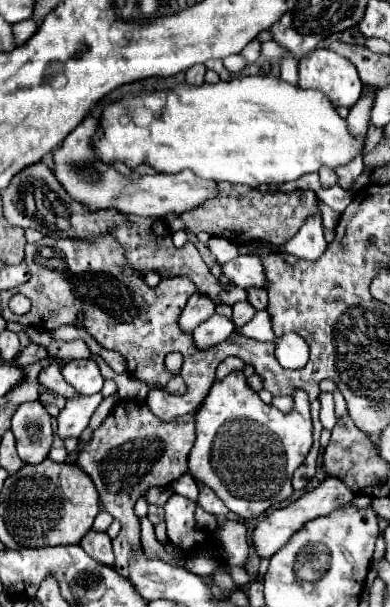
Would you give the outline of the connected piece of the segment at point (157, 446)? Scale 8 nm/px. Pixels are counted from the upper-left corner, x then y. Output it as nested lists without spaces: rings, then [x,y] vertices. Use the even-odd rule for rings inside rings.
[[[121,399],[101,427],[93,431],[93,437],[79,447],[77,465],[93,479],[101,503],[121,523],[121,531],[113,539],[113,551],[115,569],[119,569],[123,577],[127,577],[127,557],[131,557],[131,549],[139,545],[139,523],[133,505],[147,485],[171,485],[187,471],[187,453],[195,443],[193,415],[195,413],[189,413],[179,421],[165,423],[159,421],[145,403]]]

